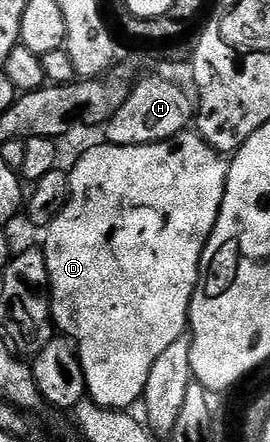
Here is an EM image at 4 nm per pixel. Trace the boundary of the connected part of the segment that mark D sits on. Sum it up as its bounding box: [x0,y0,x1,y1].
[44,129,229,411]

